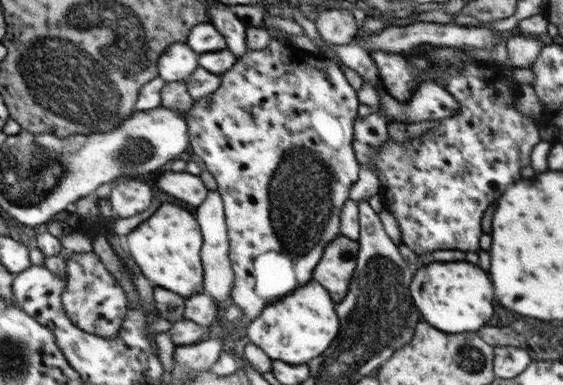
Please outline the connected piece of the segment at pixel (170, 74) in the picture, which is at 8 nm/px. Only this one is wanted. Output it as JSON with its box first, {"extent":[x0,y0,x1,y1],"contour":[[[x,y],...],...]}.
{"extent":[159,42,199,82],"contour":[[[173,42],[159,59],[159,77],[166,82],[185,81],[199,66],[199,53],[188,43]]]}

